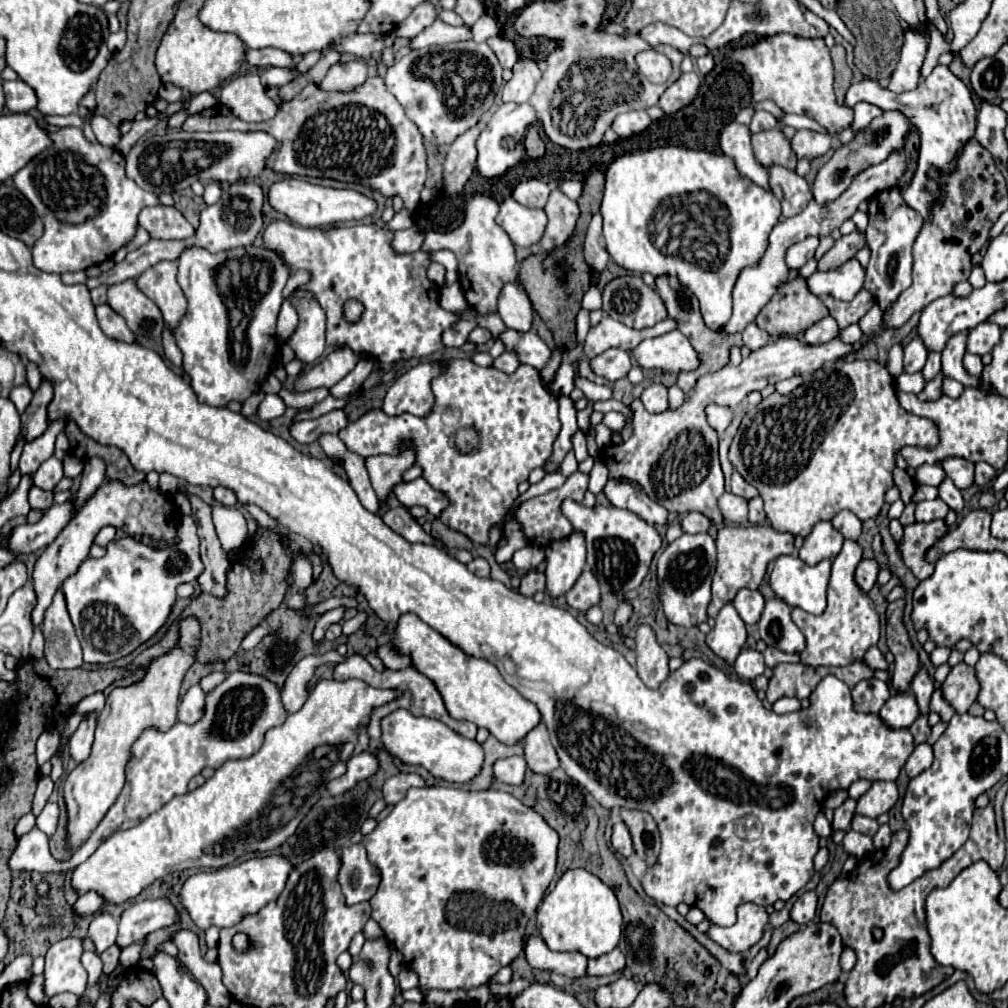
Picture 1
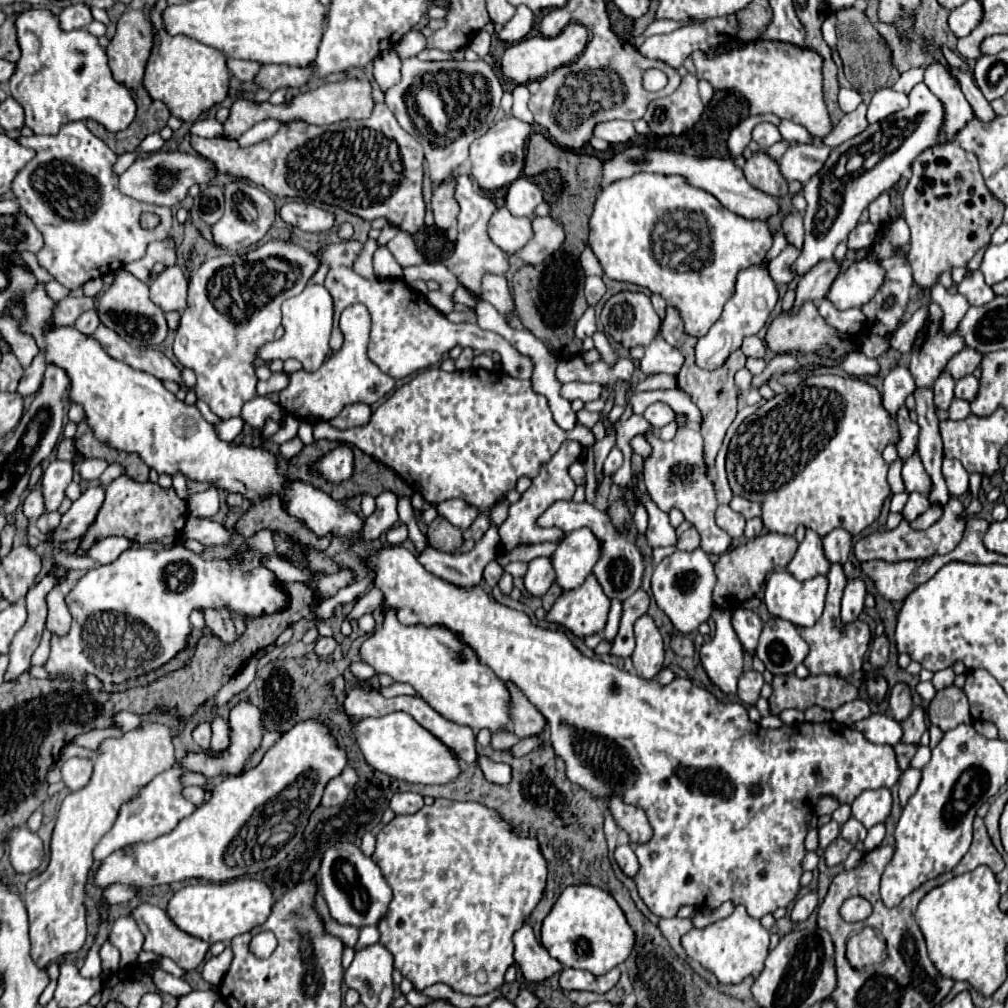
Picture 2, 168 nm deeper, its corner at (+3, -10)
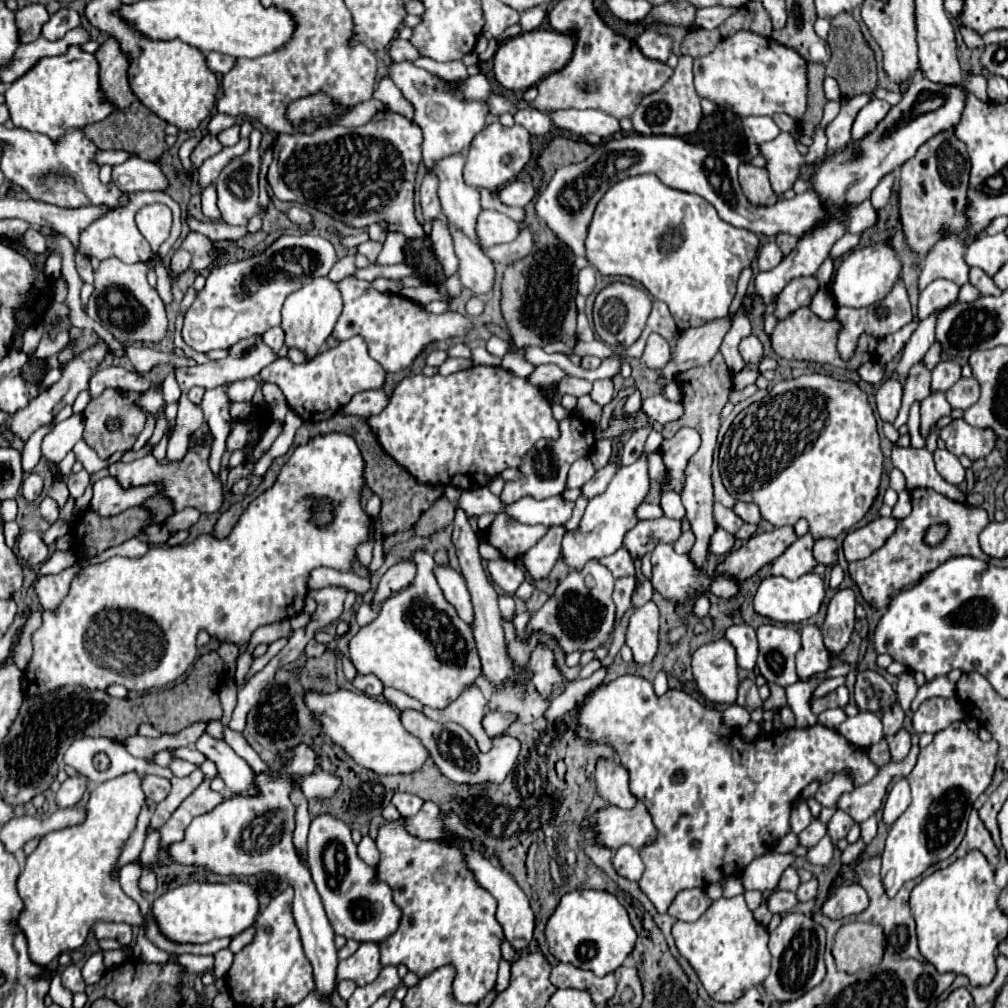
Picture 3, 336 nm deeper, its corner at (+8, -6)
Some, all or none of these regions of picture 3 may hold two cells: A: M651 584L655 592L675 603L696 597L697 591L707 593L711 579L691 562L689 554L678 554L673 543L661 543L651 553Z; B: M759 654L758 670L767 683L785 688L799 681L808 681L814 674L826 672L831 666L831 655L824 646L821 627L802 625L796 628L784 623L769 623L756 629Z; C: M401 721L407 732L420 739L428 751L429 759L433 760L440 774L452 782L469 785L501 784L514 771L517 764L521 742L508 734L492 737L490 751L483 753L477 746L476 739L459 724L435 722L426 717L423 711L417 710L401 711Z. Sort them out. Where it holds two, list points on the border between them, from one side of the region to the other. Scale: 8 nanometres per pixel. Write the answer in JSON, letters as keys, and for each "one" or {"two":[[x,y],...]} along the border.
{"A":"one","B":{"two":[[798,628],[800,647],[794,656],[794,664],[799,680]]},"C":"one"}

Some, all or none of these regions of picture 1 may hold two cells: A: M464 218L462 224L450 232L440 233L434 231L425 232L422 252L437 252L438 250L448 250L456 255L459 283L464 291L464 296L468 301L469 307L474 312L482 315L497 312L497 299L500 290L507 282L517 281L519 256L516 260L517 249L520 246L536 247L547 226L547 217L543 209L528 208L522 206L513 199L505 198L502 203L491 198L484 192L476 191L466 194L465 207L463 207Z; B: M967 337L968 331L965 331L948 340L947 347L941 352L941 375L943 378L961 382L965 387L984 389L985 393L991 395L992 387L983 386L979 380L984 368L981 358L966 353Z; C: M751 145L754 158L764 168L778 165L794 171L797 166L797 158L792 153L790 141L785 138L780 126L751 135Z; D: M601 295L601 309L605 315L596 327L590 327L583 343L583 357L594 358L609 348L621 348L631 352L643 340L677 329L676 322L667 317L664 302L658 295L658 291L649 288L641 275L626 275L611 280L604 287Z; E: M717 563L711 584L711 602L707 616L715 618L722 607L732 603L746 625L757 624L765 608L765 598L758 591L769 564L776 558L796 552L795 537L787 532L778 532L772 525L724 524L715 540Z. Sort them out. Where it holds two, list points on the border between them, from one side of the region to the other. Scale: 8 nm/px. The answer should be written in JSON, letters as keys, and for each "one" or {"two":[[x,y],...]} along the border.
{"A":{"two":[[499,203],[494,220],[509,237],[516,249]]},"B":{"two":[[965,352],[962,359],[964,369],[970,375],[978,377]]},"C":"one","D":{"two":[[605,315],[609,315],[636,329],[649,327],[666,316]]},"E":{"two":[[757,590],[743,587],[733,597],[731,602]]}}

